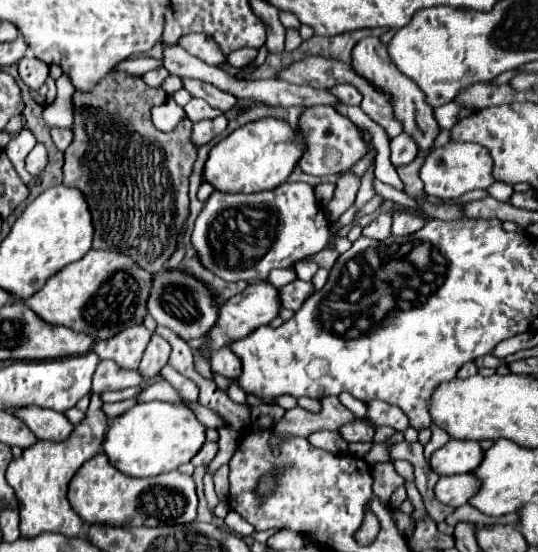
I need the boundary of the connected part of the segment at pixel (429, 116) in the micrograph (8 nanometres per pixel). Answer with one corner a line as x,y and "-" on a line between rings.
365,37
361,39
353,51
351,51
351,65
353,69
369,79
373,85
381,87
385,93
391,95
391,101
393,101
393,107
395,107
395,115
397,119
403,123
403,131
409,131
413,133
413,139
417,141
419,149
431,149
433,147
433,141
437,139
441,127
435,119
435,113
433,113
433,107
427,103
425,99
425,93
421,93
421,89
409,79
405,77
403,73
397,71
397,67
389,61
389,55
387,55
387,47
379,41
379,37

